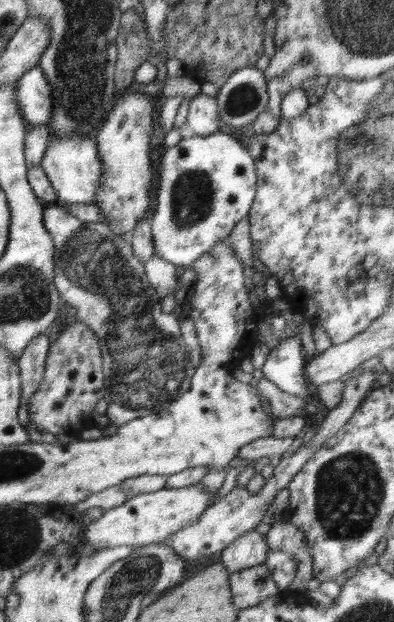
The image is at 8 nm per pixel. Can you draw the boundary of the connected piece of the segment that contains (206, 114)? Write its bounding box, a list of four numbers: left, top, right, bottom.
[184,92,220,136]

